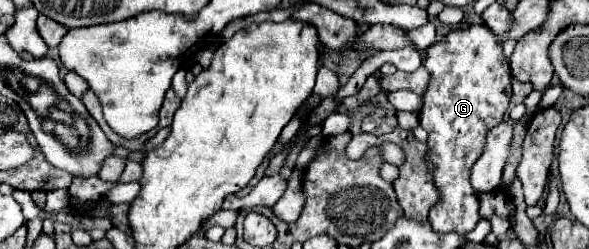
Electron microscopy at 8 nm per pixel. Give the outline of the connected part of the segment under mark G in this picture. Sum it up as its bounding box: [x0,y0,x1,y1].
[419,24,511,232]

